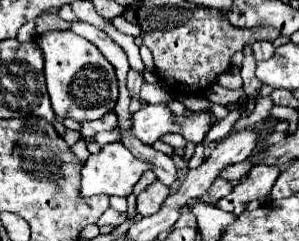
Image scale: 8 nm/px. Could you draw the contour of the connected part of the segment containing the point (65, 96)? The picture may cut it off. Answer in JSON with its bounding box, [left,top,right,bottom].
[37,31,117,123]

